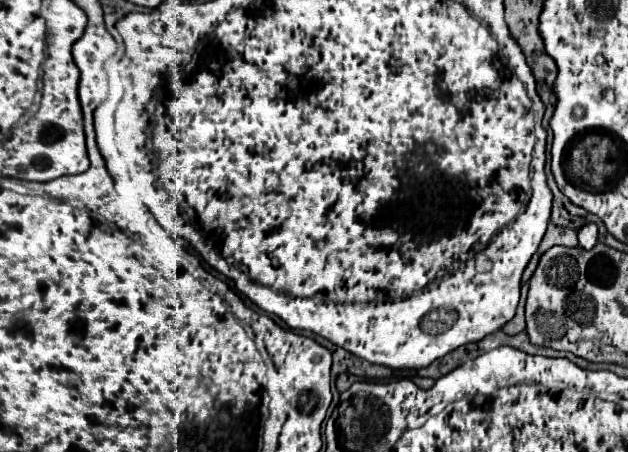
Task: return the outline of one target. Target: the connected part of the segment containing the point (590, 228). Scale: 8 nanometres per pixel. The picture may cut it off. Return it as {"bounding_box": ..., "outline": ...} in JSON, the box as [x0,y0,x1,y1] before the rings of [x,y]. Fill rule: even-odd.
{"bounding_box":[578,224,598,250],"outline":[[[596,224],[582,226],[580,232],[578,232],[578,240],[580,240],[580,246],[584,250],[592,250],[594,244],[598,242],[598,228],[596,228]]]}

